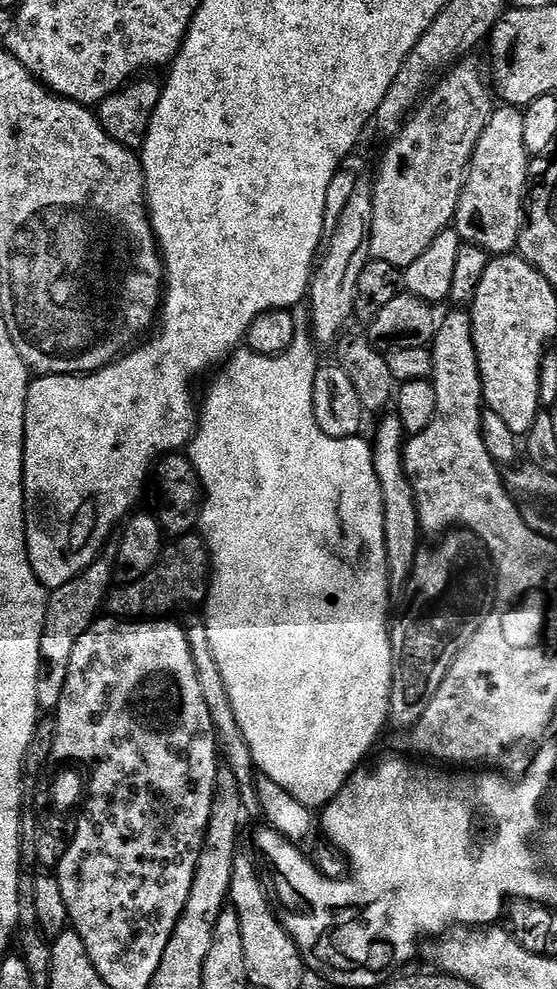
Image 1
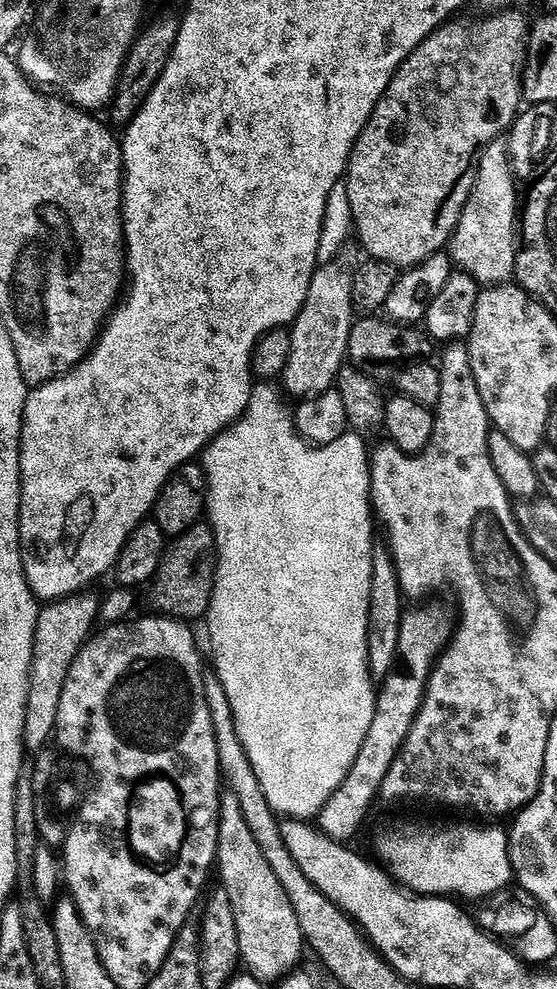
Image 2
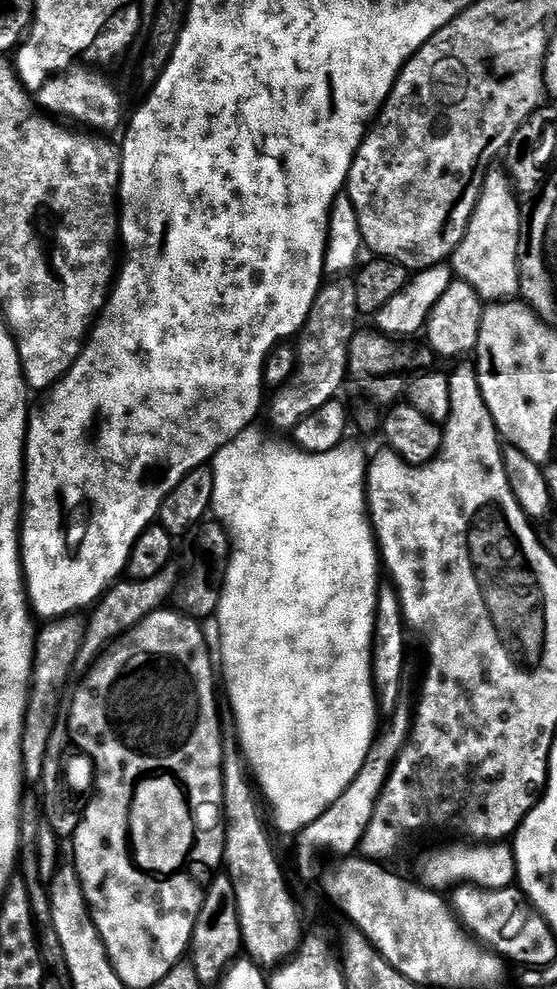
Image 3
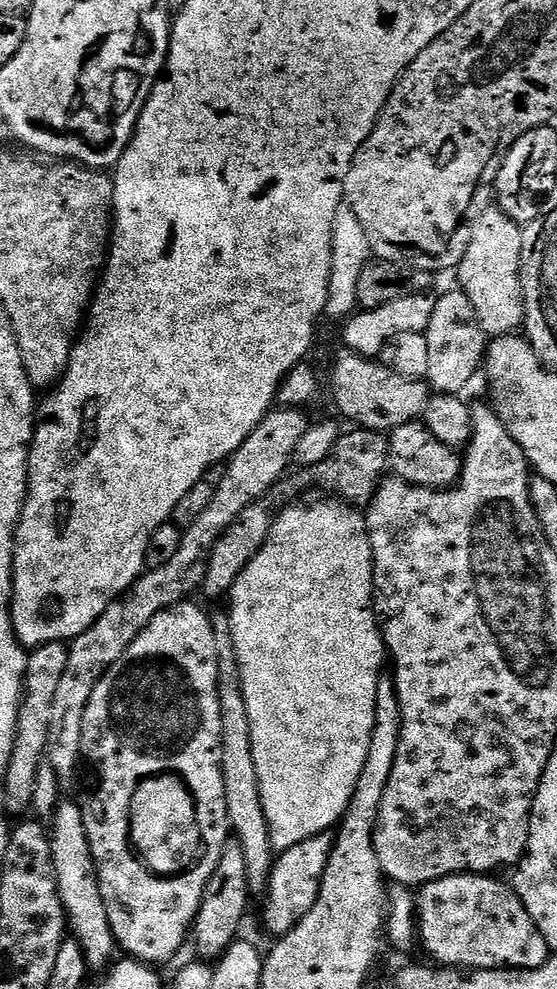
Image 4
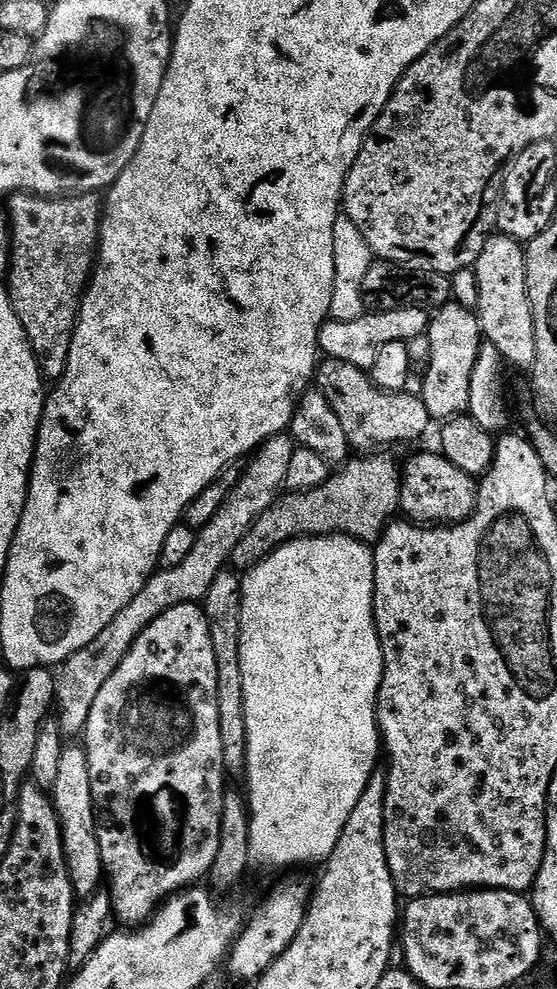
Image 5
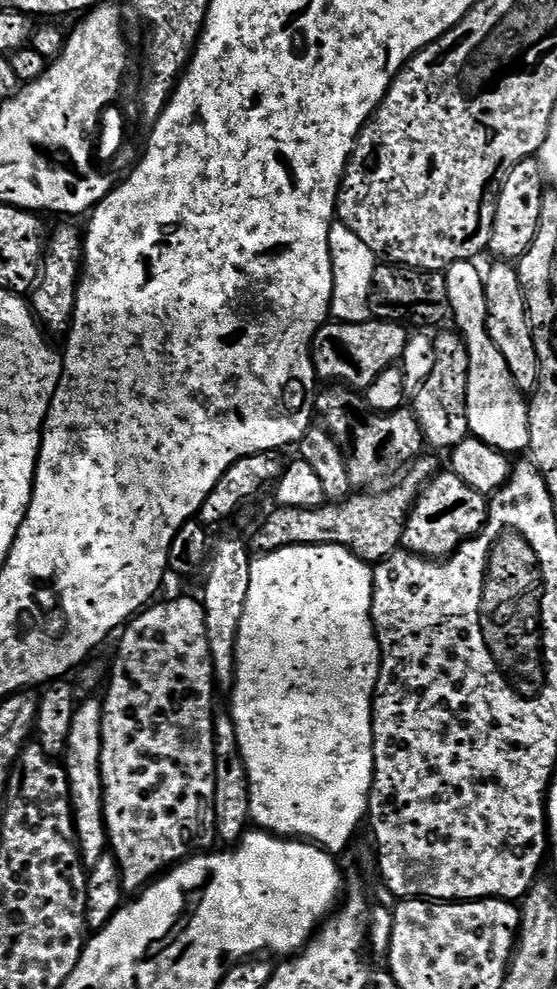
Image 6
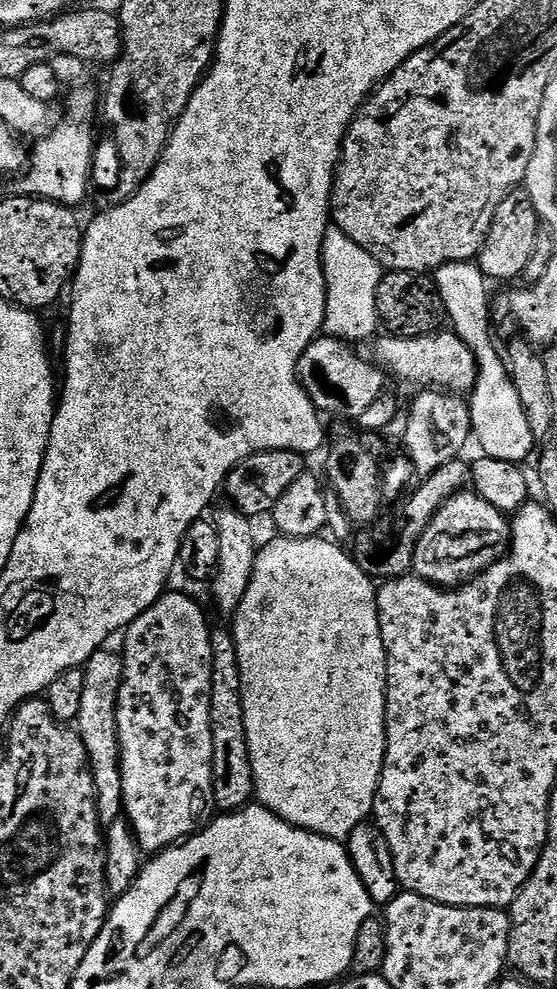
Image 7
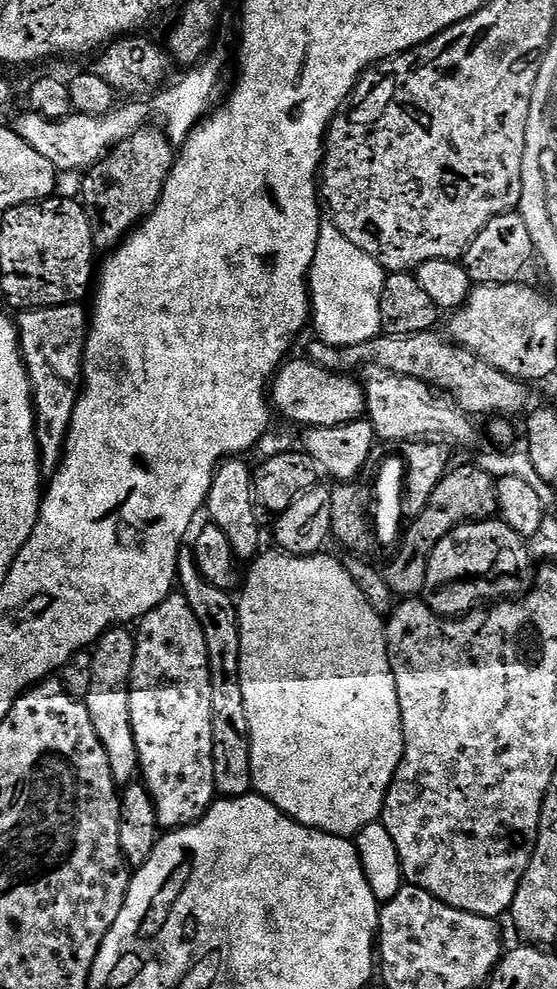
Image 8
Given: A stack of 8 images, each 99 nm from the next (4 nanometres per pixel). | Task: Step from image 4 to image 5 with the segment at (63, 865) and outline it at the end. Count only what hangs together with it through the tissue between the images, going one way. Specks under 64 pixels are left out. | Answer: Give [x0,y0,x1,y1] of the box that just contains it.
[50,743,105,897]

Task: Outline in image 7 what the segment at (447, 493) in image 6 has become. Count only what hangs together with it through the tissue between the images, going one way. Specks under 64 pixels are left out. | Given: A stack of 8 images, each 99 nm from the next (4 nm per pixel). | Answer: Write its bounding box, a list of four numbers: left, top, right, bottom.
[412,490,510,589]

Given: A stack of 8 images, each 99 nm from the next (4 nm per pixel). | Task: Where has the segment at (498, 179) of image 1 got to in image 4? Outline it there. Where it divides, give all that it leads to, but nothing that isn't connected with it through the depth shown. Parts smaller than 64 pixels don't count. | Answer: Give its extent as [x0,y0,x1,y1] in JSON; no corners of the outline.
[454,206,526,337]

